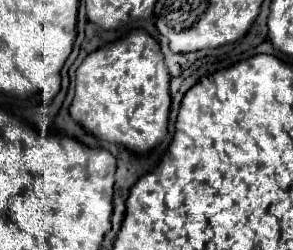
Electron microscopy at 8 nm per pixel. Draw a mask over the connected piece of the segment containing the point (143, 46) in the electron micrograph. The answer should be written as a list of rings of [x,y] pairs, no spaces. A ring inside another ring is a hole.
[[[144,30],[90,52],[76,70],[76,94],[70,116],[100,140],[148,152],[166,136],[170,114],[170,74],[160,44]]]

